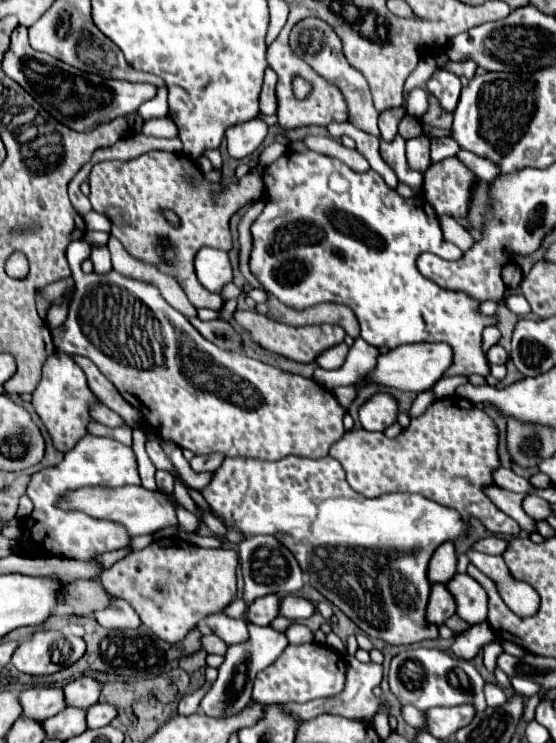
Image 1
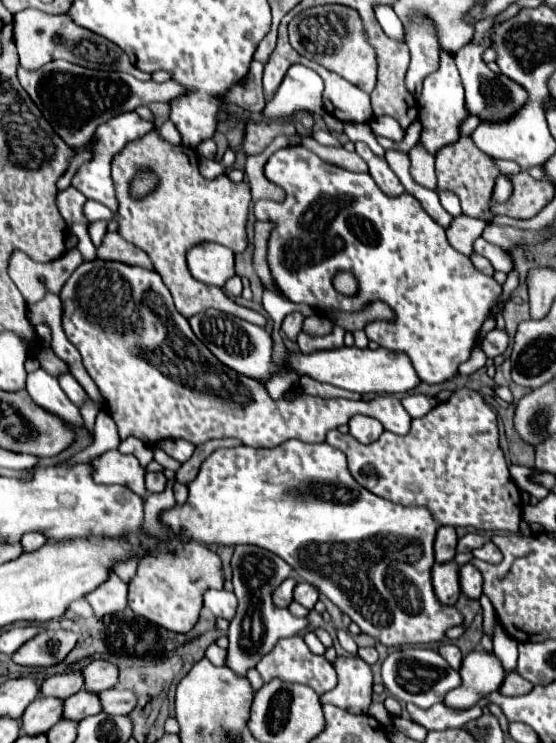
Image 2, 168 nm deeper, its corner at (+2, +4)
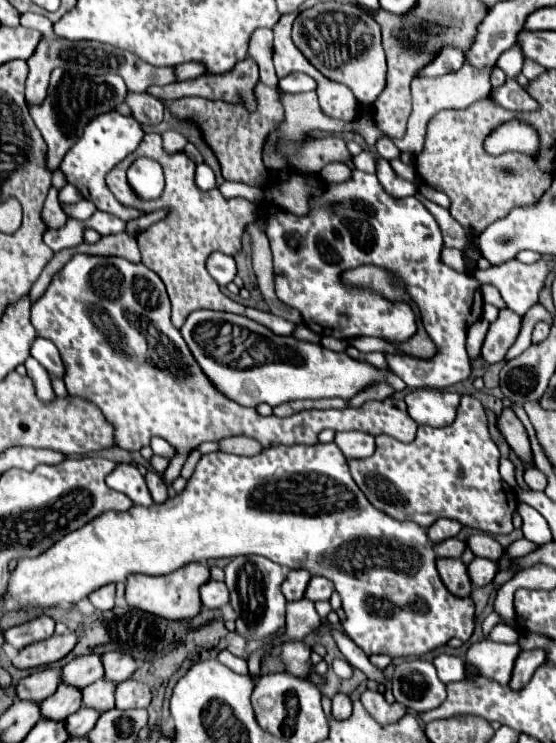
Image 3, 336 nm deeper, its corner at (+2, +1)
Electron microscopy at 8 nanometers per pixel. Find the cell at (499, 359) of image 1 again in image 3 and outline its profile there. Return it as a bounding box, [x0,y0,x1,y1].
[481,308,521,364]

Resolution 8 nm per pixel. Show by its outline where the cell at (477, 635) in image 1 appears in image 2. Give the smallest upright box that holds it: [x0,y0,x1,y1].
[439,643,463,669]

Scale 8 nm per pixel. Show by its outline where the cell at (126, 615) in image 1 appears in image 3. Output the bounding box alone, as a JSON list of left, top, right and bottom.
[89,584,115,610]

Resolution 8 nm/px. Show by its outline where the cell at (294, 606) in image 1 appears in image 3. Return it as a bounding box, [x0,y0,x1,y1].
[305,576,335,602]

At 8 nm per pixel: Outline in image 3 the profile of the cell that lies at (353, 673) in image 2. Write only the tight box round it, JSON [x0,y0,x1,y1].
[331,694,351,720]

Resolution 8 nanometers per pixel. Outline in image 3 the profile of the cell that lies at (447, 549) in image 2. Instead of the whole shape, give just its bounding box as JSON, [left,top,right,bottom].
[427,518,463,544]

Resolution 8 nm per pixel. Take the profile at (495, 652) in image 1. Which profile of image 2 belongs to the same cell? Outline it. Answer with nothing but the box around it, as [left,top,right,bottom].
[479,595,495,637]

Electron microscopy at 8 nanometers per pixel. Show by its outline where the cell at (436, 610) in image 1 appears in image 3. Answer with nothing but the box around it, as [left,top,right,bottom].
[437,558,471,596]

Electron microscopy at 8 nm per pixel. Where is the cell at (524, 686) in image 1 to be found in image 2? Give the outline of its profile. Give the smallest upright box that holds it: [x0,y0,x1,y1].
[493,625,517,671]

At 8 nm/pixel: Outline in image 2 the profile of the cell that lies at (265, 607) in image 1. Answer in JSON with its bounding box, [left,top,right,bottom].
[273,579,295,607]

